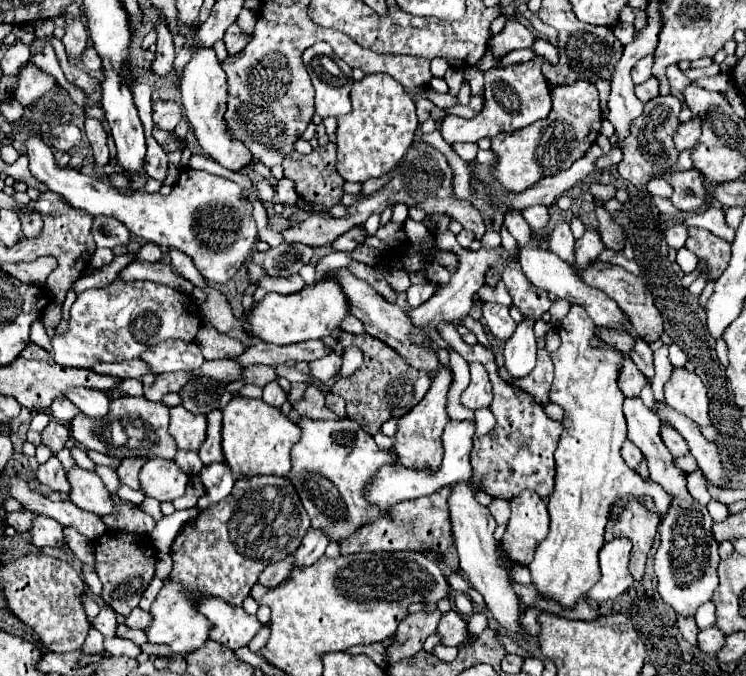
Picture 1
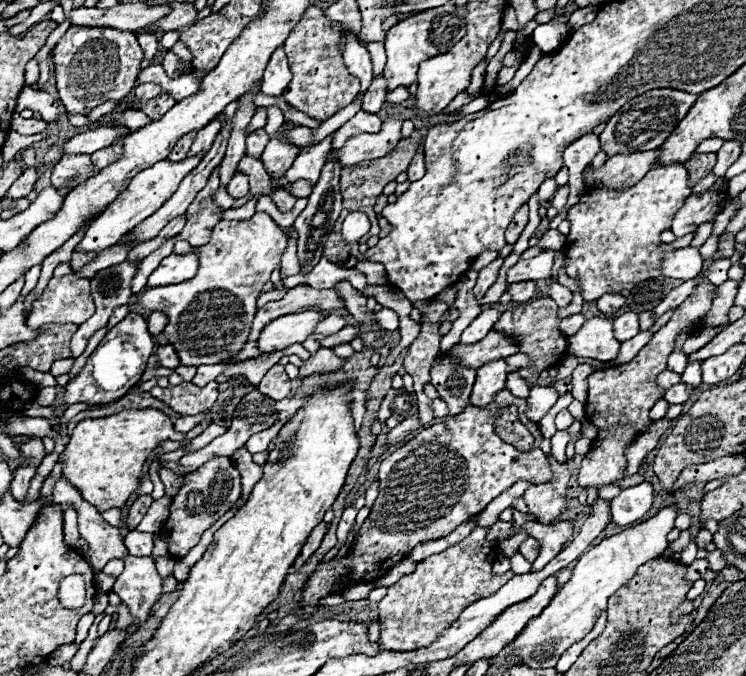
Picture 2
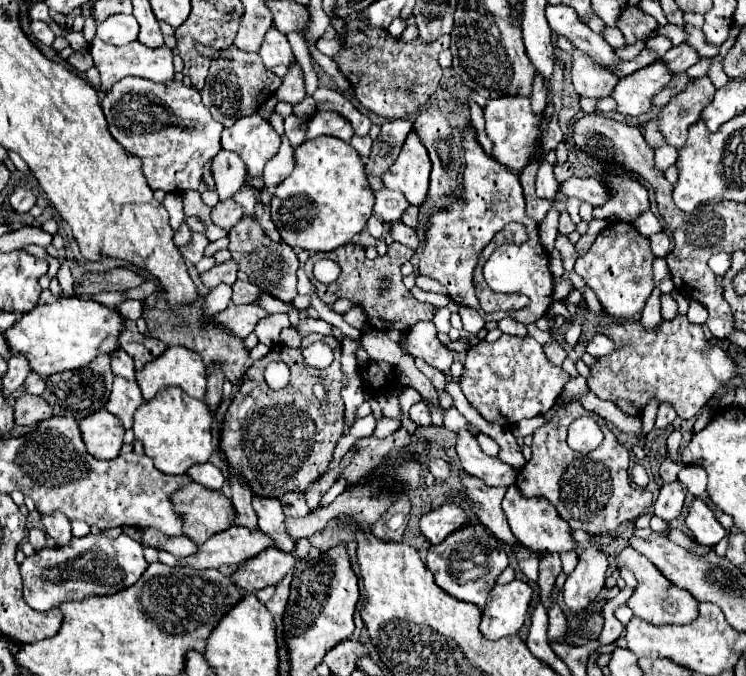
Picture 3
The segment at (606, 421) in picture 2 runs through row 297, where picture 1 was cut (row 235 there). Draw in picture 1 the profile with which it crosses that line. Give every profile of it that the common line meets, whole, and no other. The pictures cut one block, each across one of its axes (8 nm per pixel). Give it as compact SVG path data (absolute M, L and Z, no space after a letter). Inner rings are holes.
M690 228L684 246L704 262L704 270L710 270L710 278L718 278L730 262L730 242L716 238L704 228Z

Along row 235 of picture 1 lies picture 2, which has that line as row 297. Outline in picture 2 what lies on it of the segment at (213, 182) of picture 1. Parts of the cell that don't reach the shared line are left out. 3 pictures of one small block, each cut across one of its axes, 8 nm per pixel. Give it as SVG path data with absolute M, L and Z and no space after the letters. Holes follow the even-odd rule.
M256 212L248 220L220 220L208 244L190 246L186 240L178 240L174 246L174 252L198 254L200 266L194 280L138 292L128 308L138 314L164 312L168 316L164 332L176 348L182 366L224 362L236 356L248 342L252 320L258 310L256 298L270 280L270 274L280 270L286 244L286 234L266 212Z

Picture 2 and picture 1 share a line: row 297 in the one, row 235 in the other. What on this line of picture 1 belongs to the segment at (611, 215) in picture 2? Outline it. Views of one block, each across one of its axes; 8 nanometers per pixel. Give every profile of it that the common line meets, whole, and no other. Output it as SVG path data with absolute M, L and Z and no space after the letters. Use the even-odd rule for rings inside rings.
M590 228L584 232L582 238L576 240L574 244L574 258L576 258L576 266L580 270L584 270L586 266L592 266L600 252L604 250L604 242L602 242L602 236L598 234L598 228Z

